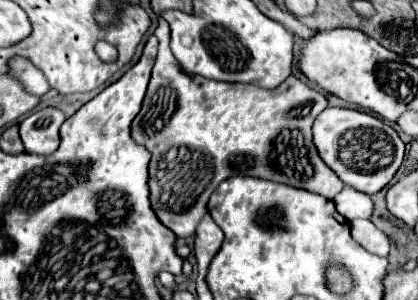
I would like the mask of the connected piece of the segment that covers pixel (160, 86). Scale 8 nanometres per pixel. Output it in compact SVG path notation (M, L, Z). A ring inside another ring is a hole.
M159 17L155 37L159 39L159 53L143 107L133 119L131 135L153 155L149 163L153 211L177 237L195 235L197 229L195 257L199 277L205 277L211 259L223 243L223 231L207 213L207 201L221 181L233 175L253 175L321 193L327 199L333 199L345 185L325 165L313 145L313 121L327 107L323 93L307 87L295 75L287 77L275 89L263 89L257 85L223 83L187 73L169 51L169 25L163 17ZM171 99L175 99L173 113ZM293 111L297 111L297 141ZM157 117L167 117L159 131Z

